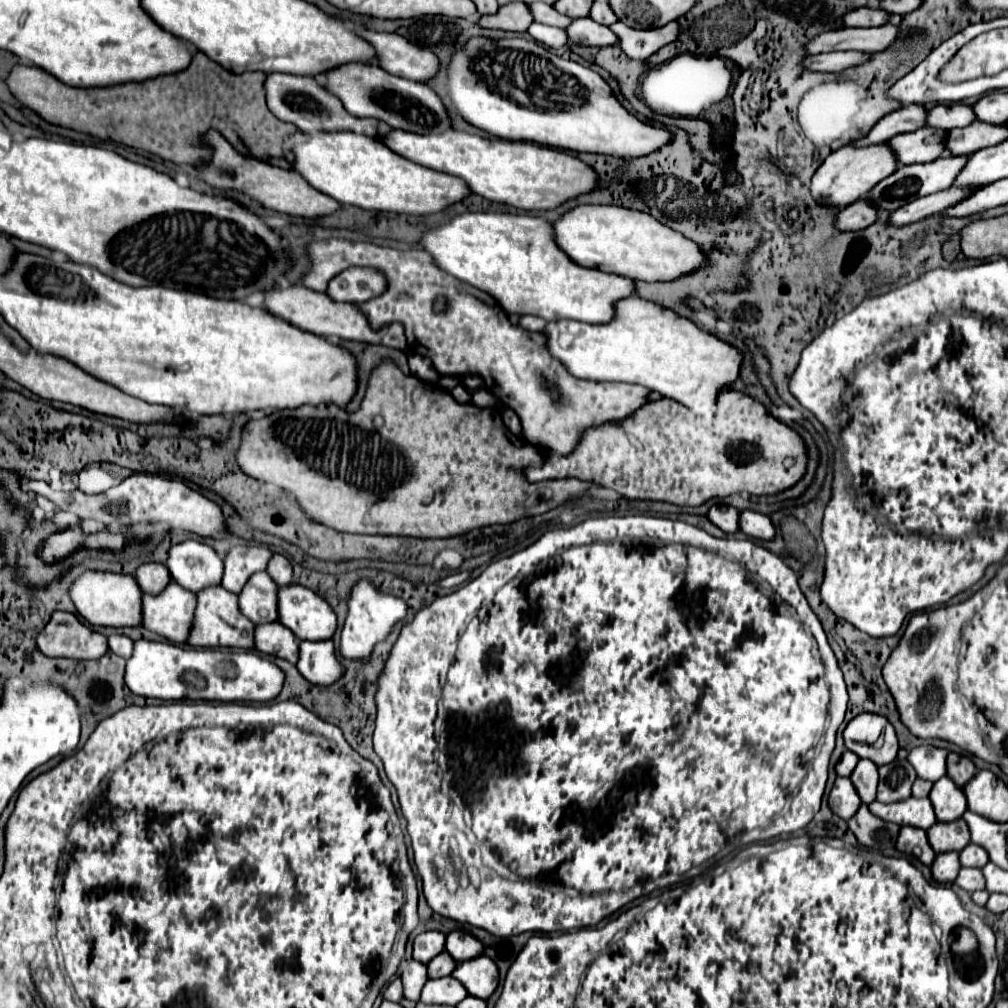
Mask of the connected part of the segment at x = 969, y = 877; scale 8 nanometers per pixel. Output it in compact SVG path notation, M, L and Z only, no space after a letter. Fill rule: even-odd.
M961 869L959 871L959 877L955 881L961 889L973 893L973 891L979 891L979 889L985 889L985 877L981 873L981 869Z

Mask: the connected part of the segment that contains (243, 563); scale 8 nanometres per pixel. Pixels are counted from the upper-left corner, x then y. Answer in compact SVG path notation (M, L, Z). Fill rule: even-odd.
M233 547L225 557L225 575L221 585L231 593L239 593L253 573L265 571L269 557L273 557L273 553L267 547Z

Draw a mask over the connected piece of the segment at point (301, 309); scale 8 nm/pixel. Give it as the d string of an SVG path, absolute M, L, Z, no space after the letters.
M291 285L287 289L265 291L265 297L267 297L267 309L273 315L283 317L285 321L289 321L291 325L295 325L303 331L317 333L321 337L337 337L343 341L365 341L365 343L385 345L385 347L399 349L399 351L407 349L405 329L401 323L389 323L389 325L383 325L381 329L371 329L369 321L365 321L365 317L361 317L361 309L357 309L355 303L337 303L327 293L317 293L303 285L297 285L297 287Z

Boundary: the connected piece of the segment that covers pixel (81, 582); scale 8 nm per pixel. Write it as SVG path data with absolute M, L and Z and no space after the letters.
M87 571L71 585L71 599L81 617L101 627L137 627L141 625L141 589L131 575Z

